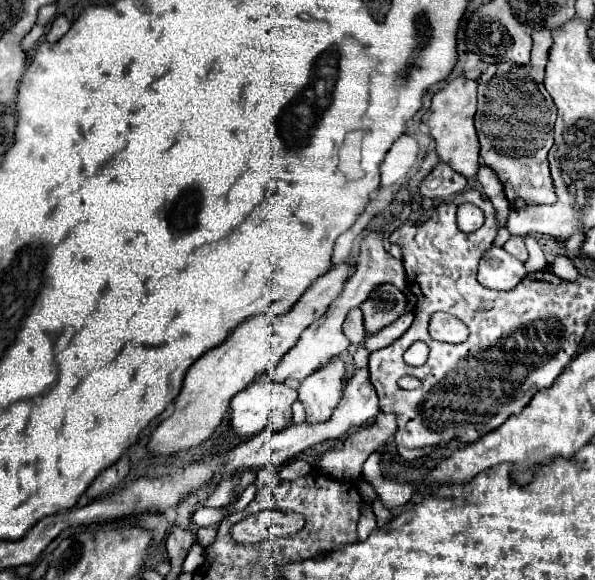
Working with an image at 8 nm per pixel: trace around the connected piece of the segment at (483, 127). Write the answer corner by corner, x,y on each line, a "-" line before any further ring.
547,28
535,30
529,64
491,64
477,80
475,128
481,142
481,156
501,180
507,200
515,206
553,204
557,200
547,162
547,152
553,146
557,110
543,86
543,66
547,64
551,42
551,32

